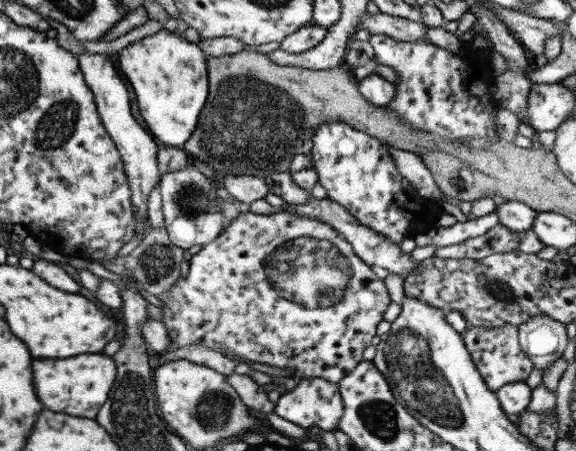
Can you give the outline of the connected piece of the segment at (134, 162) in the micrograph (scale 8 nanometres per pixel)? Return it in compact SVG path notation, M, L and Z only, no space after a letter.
M84 53L78 57L80 70L82 70L88 88L92 90L97 112L106 131L114 140L114 143L124 163L128 186L130 187L130 202L135 220L136 232L134 236L142 235L144 238L151 225L148 225L148 201L150 193L160 182L161 174L158 168L158 150L160 145L152 137L150 132L142 128L142 125L134 118L130 107L130 95L128 87L122 81L122 75L117 72L112 59L105 54L88 55Z

